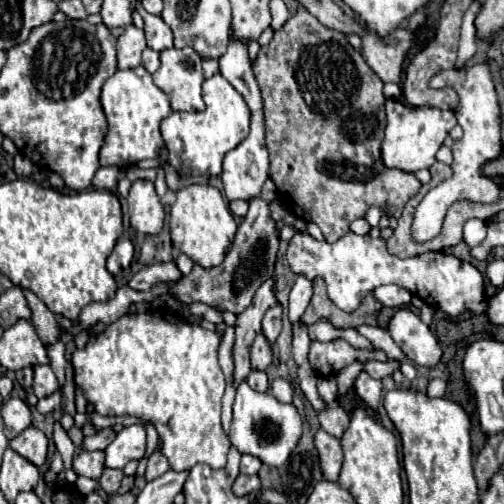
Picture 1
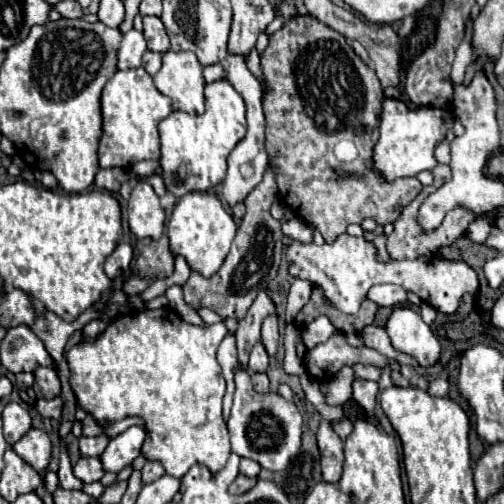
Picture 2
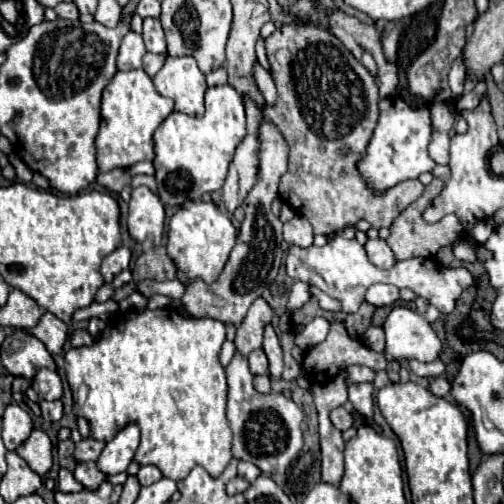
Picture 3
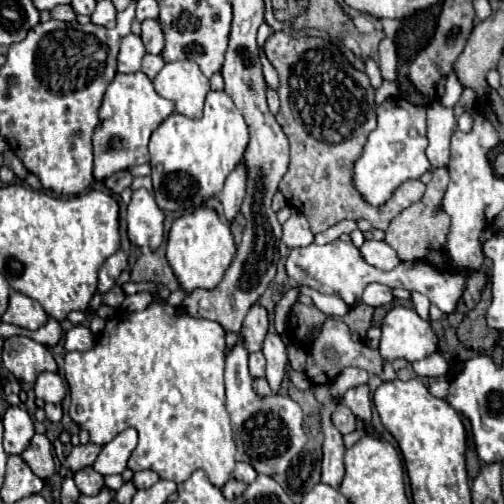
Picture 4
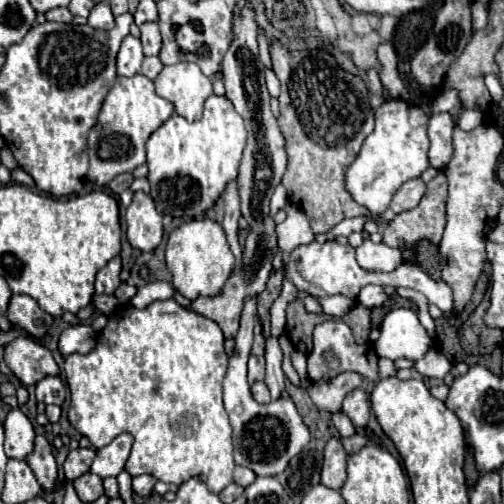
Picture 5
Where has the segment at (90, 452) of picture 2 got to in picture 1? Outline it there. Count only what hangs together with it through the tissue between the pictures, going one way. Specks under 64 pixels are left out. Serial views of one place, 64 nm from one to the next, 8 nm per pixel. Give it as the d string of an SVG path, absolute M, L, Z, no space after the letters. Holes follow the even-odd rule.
M104 428L104 430L100 430L98 434L84 438L84 444L82 444L82 446L84 446L84 450L88 450L88 452L106 450L106 446L108 446L114 438L116 438L116 432L114 432L112 428Z

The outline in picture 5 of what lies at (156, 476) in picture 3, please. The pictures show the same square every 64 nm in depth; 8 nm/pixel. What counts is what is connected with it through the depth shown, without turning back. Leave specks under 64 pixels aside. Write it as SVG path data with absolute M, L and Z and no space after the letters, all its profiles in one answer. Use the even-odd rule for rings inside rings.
M142 474L142 476L134 476L132 478L132 488L138 496L150 496L152 488L156 484L156 478L154 476L148 476L148 474Z

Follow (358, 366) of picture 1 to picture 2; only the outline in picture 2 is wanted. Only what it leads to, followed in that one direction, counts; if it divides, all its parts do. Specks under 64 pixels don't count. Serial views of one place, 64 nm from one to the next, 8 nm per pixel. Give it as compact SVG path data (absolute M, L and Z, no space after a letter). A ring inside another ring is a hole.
M342 368L328 386L328 392L324 394L326 404L330 406L342 406L350 396L352 396L352 382L354 382L354 370L352 368Z

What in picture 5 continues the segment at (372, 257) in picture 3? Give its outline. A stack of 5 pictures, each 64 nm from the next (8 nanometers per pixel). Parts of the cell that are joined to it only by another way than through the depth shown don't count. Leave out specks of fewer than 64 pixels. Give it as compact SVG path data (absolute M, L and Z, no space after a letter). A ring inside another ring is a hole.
M370 238L356 248L356 262L364 270L374 272L392 272L396 266L402 264L402 252L398 248L390 248L384 242L374 244Z

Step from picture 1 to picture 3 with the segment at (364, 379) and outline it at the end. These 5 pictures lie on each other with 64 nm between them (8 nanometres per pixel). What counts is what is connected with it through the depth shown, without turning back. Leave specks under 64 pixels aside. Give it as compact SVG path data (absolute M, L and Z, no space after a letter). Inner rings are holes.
M352 384L348 388L348 400L358 414L362 414L366 420L372 420L372 408L374 408L372 384Z

